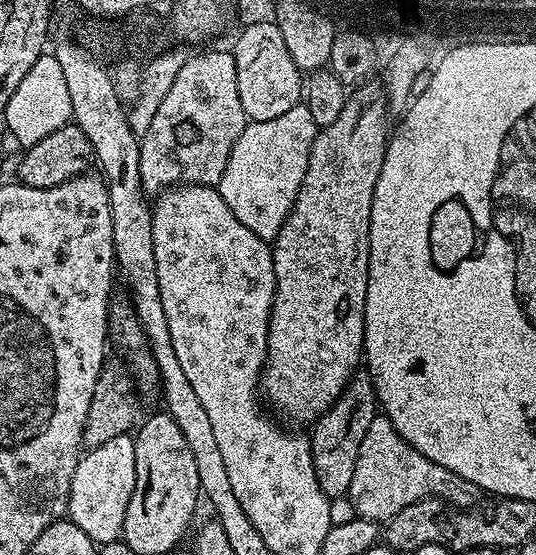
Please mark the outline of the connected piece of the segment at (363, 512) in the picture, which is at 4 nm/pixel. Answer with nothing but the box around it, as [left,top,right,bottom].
[346,415,481,522]

